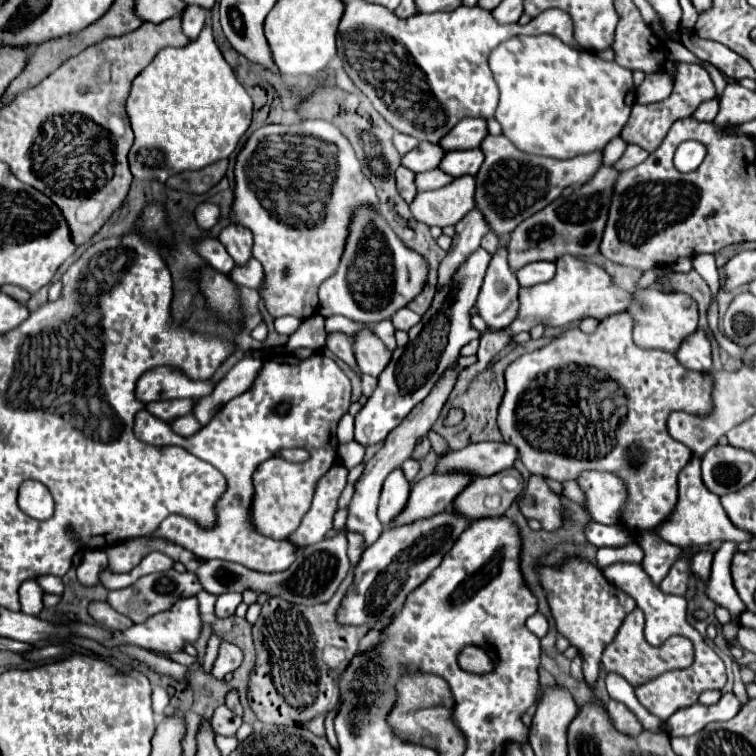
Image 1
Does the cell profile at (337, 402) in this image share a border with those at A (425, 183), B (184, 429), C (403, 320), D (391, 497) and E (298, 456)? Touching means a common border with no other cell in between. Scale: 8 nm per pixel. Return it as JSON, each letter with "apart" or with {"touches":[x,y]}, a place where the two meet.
{"A":"apart","B":{"touches":[182,435]},"C":"apart","D":"apart","E":{"touches":[294,448]}}

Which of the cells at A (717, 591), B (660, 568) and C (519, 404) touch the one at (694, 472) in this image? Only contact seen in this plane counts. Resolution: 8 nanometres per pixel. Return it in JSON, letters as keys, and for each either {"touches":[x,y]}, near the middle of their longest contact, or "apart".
{"A":{"touches":[731,541]},"B":{"touches":[667,541]},"C":{"touches":[677,494]}}

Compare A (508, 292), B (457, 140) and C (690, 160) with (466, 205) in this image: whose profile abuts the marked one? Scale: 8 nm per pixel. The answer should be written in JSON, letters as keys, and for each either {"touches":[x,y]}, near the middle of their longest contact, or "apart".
{"A":"apart","B":"apart","C":"apart"}

